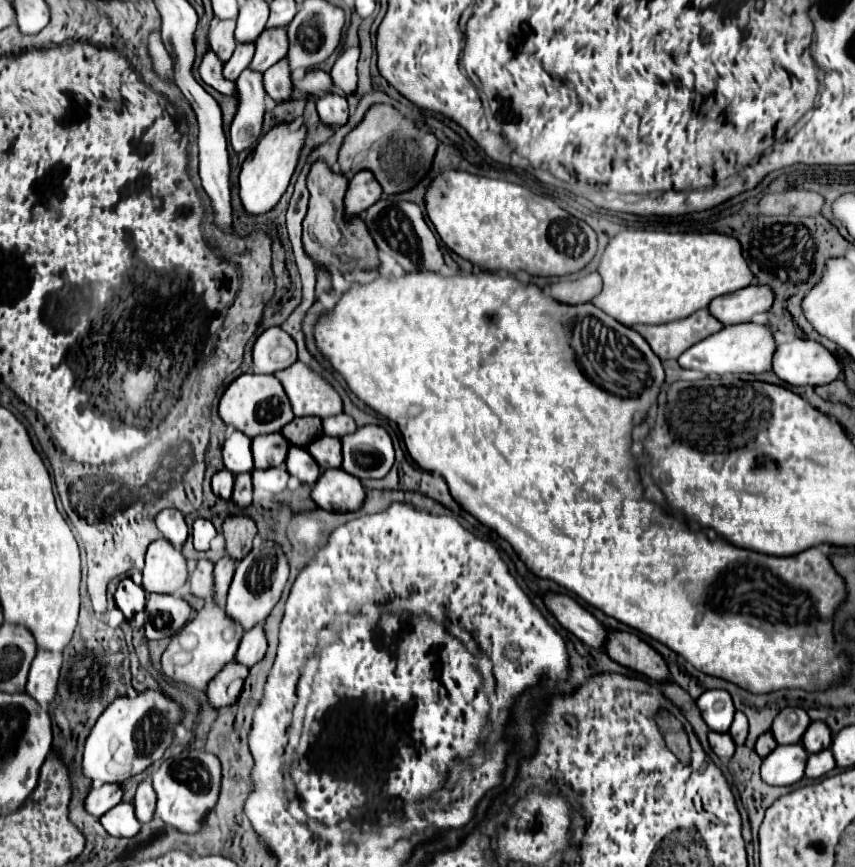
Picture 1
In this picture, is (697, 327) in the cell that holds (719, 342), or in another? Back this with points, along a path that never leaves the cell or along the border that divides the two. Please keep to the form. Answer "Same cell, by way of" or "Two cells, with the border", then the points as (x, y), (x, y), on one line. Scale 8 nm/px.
Two cells, with the border (677, 360), (686, 349), (695, 345), (698, 341), (702, 341), (702, 339), (717, 333), (723, 326)

